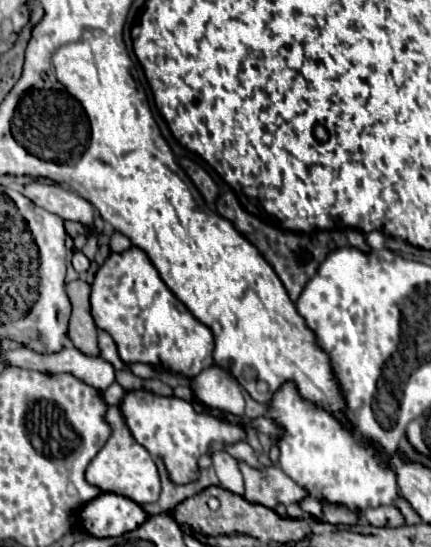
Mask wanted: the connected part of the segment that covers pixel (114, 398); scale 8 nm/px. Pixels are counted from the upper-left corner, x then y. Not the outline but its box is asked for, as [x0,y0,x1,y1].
[102,383,126,405]

